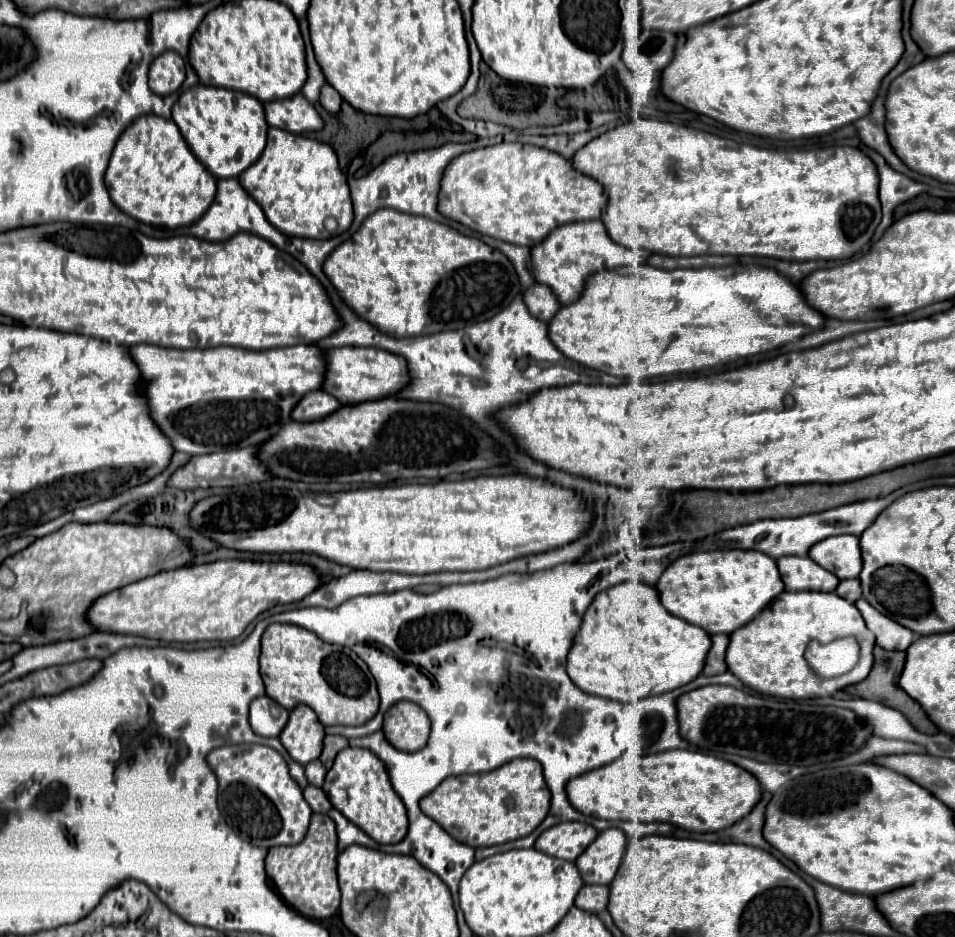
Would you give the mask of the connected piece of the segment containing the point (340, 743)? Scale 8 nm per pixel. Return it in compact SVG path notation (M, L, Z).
M327 735L325 741L323 741L323 753L321 753L321 763L331 769L333 767L333 761L337 757L339 751L343 751L345 747L349 747L349 741L345 737L339 737L339 735Z

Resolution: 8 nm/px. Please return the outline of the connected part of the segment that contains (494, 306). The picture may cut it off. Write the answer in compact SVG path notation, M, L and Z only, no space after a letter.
M381 209L369 215L365 223L327 257L323 271L359 317L393 337L415 337L479 323L481 319L497 315L497 311L521 293L515 267L501 251L445 223L395 209Z

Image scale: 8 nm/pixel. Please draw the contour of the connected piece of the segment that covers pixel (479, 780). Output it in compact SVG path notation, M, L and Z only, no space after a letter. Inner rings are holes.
M515 759L501 769L495 769L491 773L483 773L479 777L467 775L467 777L449 777L445 779L435 791L431 791L427 797L421 799L421 811L435 819L453 839L469 845L469 847L491 847L505 841L527 837L531 831L537 829L537 825L547 817L549 805L551 805L551 793L543 777L543 767L535 759Z

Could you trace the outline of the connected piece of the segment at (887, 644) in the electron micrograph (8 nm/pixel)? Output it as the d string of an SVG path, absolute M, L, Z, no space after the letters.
M859 599L855 607L861 611L867 629L877 637L877 645L887 651L907 651L907 647L917 639L913 631L895 623L893 619L881 615L875 607L871 607L865 599Z

